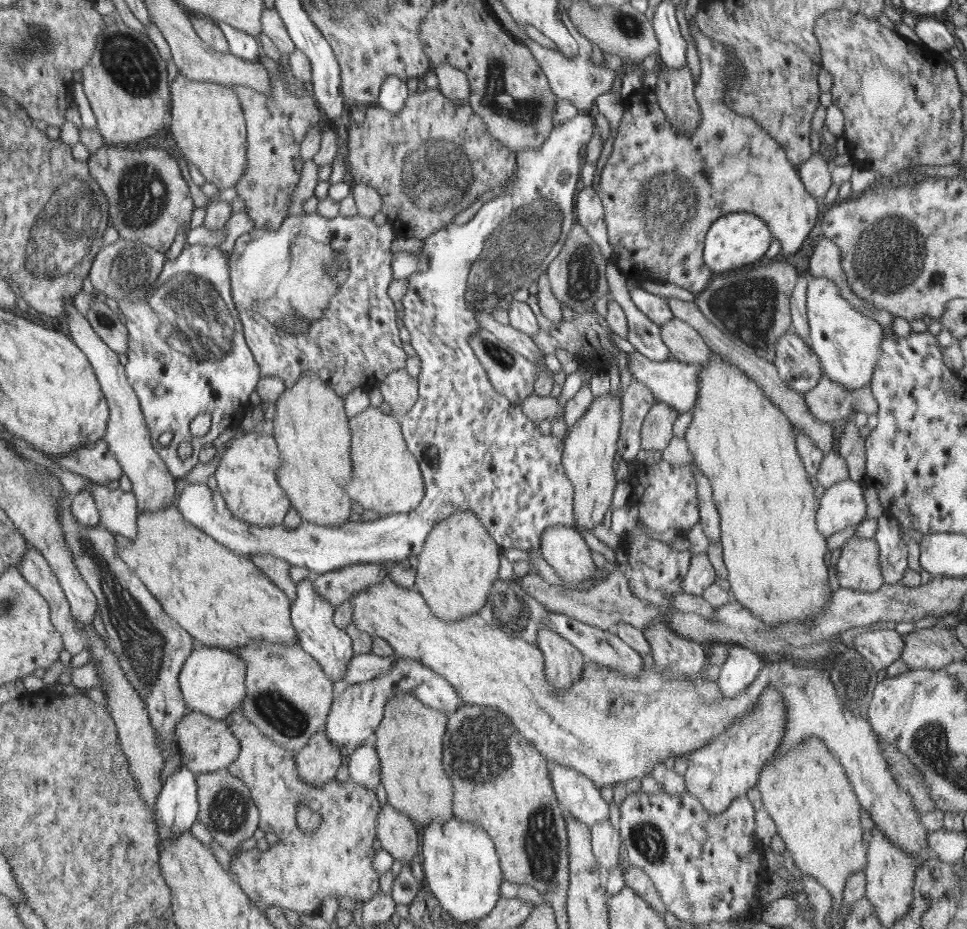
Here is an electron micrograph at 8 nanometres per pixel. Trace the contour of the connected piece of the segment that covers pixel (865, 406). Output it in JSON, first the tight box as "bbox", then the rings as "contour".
{"bbox":[803,375,878,423],"contour":[[[823,375],[818,384],[803,396],[810,414],[816,420],[826,423],[851,418],[860,411],[867,415],[878,412],[878,403],[872,394],[870,384],[858,390],[846,390]]]}

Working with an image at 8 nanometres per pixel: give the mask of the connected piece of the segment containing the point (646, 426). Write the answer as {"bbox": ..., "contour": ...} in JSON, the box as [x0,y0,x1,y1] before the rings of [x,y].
{"bbox":[642,402,680,451],"contour":[[[656,402],[648,411],[642,426],[642,448],[645,451],[664,450],[673,437],[672,426],[680,414],[666,403]]]}

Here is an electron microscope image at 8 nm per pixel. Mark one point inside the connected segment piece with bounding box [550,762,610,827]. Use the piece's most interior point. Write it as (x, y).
(580, 796)

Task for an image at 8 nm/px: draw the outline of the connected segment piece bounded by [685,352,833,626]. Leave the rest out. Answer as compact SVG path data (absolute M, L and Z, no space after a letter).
M714 352L702 365L702 374L698 376L698 398L692 411L685 439L695 464L711 481L714 504L719 513L722 558L735 600L760 620L768 620L768 625L778 626L792 620L813 621L824 612L824 604L833 594L824 561L828 544L817 528L819 499L815 497L816 484L809 480L798 455L790 420L744 370L728 364Z

